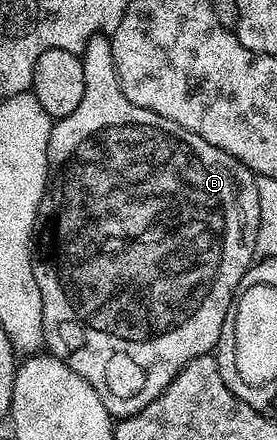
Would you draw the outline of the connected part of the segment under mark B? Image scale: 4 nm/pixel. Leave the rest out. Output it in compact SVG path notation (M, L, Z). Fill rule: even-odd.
M108 36L91 38L85 44L81 63L85 69L85 86L79 107L66 117L56 118L49 136L49 179L45 187L45 199L39 210L39 228L35 233L33 274L43 299L44 348L52 356L64 361L71 371L78 373L93 388L103 407L107 407L110 417L124 419L135 416L152 403L172 383L185 364L216 350L219 331L223 331L223 323L234 308L235 294L242 288L245 273L255 260L256 235L260 227L259 196L256 195L253 170L238 157L227 155L227 151L207 143L207 139L199 139L199 135L187 131L187 127L179 127L179 123L127 99L121 84L117 82L113 42Z

